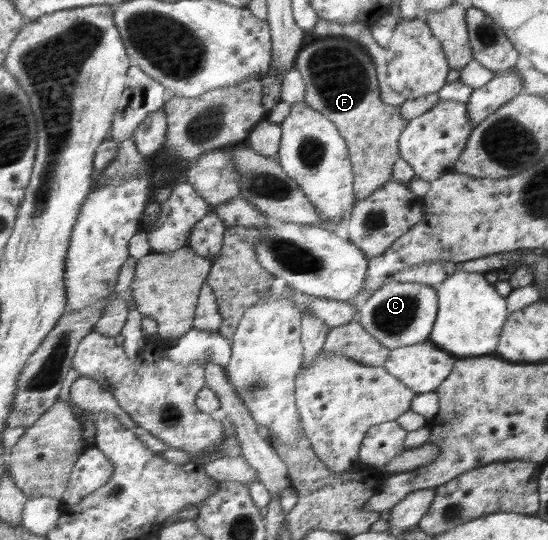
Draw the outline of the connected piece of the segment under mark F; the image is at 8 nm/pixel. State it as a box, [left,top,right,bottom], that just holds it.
[294,36,409,201]

